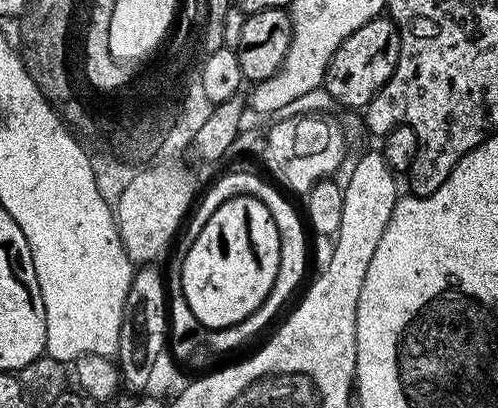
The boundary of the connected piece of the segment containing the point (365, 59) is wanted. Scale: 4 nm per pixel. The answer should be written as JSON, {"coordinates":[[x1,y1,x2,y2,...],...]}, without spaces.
{"coordinates":[[388,16,372,18,363,28,351,32,343,44,331,56,331,64,325,73,323,89,340,106,358,106,364,108,387,84,387,80,395,72,395,64,399,60,399,32,393,19]]}

